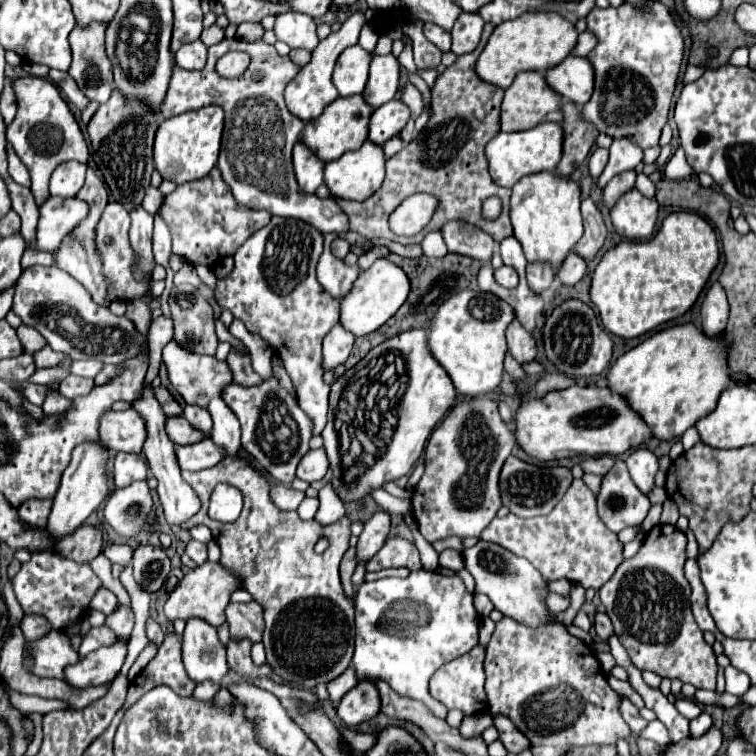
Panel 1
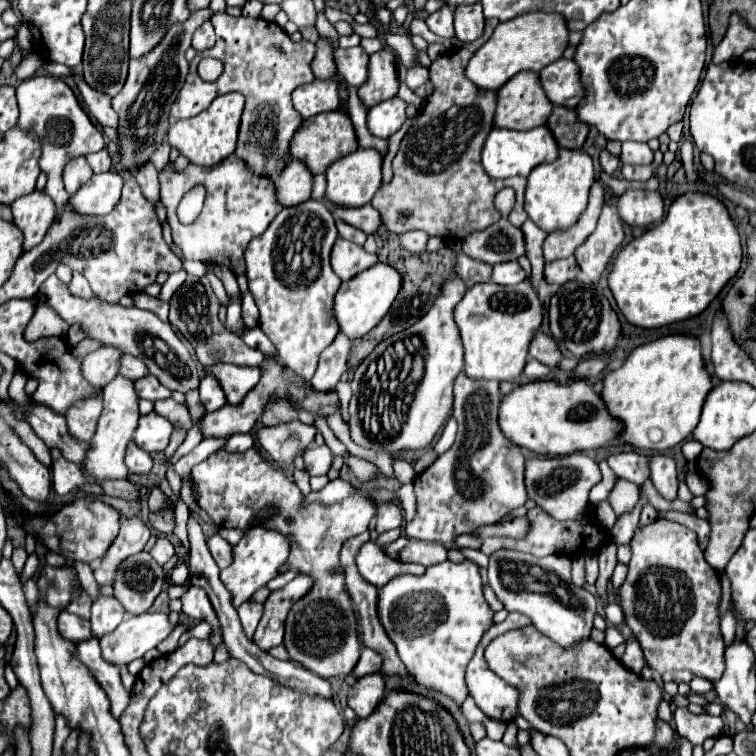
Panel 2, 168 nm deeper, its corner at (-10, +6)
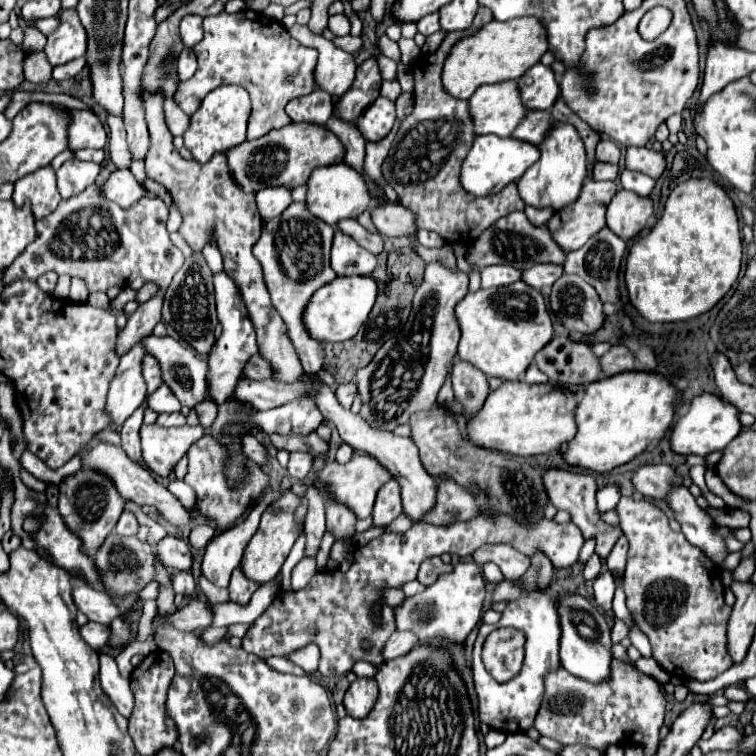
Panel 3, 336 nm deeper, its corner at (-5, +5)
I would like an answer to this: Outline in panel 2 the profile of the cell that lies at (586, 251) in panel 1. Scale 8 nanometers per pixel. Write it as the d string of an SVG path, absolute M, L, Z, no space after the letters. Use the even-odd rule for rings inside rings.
M603 204L595 232L591 232L591 236L587 236L587 240L575 250L575 258L583 274L591 282L599 280L609 258L621 246L621 242L623 242L621 220L609 204Z

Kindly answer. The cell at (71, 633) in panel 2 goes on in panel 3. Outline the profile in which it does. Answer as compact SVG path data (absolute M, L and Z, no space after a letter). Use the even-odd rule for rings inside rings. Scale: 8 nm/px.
M86 623L84 627L80 627L80 633L84 637L84 641L92 647L92 649L100 649L108 643L110 637L110 629L108 625L98 625L98 623Z

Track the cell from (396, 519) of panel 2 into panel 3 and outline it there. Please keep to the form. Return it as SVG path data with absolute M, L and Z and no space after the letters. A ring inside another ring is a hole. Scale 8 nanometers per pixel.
M388 481L376 495L374 505L374 525L386 527L402 513L402 499L400 499L400 485L398 481Z

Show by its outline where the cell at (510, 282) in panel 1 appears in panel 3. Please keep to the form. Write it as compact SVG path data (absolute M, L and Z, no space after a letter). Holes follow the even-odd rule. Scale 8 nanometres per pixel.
M496 265L482 269L482 289L490 287L504 287L520 279L520 271L510 265Z

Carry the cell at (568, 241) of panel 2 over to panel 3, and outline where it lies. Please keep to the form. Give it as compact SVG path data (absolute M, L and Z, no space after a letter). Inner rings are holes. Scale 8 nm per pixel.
M588 181L582 187L582 193L578 195L578 201L574 205L566 205L566 209L560 209L558 213L552 215L548 221L550 233L554 241L564 249L564 251L576 251L580 249L594 233L598 233L602 227L606 227L606 209L612 197L616 195L618 187L612 181Z

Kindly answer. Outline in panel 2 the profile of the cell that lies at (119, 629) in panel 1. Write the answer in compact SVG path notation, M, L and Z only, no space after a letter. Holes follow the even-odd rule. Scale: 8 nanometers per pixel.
M139 552L119 566L113 590L125 612L139 616L151 608L153 600L161 592L161 586L163 568L149 556L149 552Z

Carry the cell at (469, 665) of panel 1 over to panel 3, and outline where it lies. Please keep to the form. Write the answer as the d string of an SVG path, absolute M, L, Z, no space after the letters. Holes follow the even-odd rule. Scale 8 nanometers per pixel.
M522 595L518 601L512 601L512 605L508 605L504 609L500 623L496 623L496 625L484 623L478 629L478 637L474 643L472 669L474 669L474 683L476 683L476 693L478 693L478 717L482 723L486 723L488 727L492 727L496 731L504 731L504 733L522 733L532 727L534 717L538 713L538 705L542 705L544 677L546 677L546 673L552 673L554 669L558 669L562 665L560 657L558 657L560 635L562 635L562 629L560 629L560 621L558 621L558 597L556 595L544 595L544 597L542 595L540 597ZM498 627L520 629L526 635L526 643L530 643L530 647L526 647L524 665L522 665L520 673L506 683L494 681L482 663L482 645L486 641L488 633Z

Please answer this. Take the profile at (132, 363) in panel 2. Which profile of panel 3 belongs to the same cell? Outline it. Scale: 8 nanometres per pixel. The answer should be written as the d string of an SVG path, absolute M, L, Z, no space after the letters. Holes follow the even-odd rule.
M146 355L146 357L144 357L142 373L144 373L146 385L148 385L148 393L154 393L154 389L158 389L158 387L164 383L164 381L162 381L160 365L158 365L158 361L154 361L154 357L150 357L150 355Z

